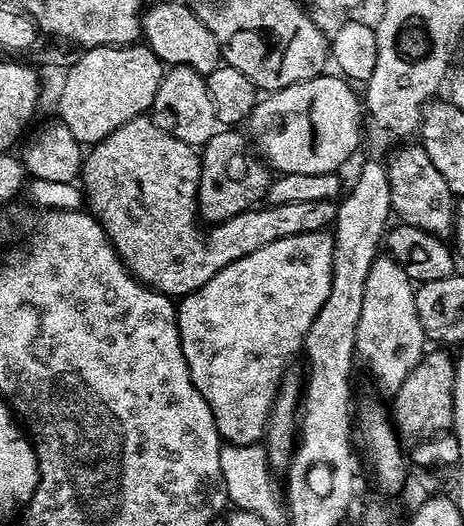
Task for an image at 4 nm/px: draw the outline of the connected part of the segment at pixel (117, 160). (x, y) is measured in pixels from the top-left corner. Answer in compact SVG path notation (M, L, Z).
M141 116L122 124L110 136L95 143L83 159L82 189L87 209L98 219L100 226L112 241L116 254L132 277L139 282L179 300L185 294L193 294L206 280L214 280L226 264L274 244L286 236L298 236L302 232L328 230L336 221L337 203L326 200L302 200L298 204L261 205L234 216L225 222L204 225L198 217L198 186L200 180L200 154L197 147L178 140L170 132L158 128L151 117Z

